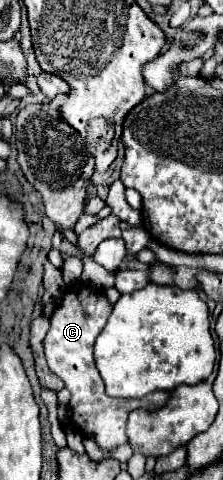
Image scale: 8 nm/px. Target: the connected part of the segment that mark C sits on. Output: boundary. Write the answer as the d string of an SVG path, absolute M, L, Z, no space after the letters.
M86 284L70 288L62 298L60 308L56 308L56 312L52 314L50 318L52 326L44 340L46 362L50 370L64 382L64 386L72 394L70 398L72 420L84 434L90 434L102 448L116 448L128 442L128 438L124 438L124 424L128 420L128 412L136 408L154 410L160 408L160 404L166 404L168 400L167 391L157 391L140 400L116 400L104 392L104 382L96 372L92 350L94 350L94 340L102 332L110 312L112 312L112 304L106 300L102 292L96 292Z

